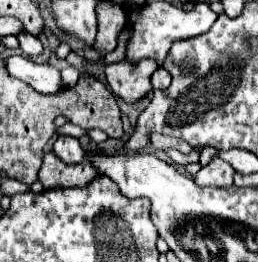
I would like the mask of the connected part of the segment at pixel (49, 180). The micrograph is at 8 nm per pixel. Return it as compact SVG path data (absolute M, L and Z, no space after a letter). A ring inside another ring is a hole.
M46 153L38 179L46 189L56 187L84 187L92 183L98 177L96 169L88 165L88 161L82 161L80 165L64 165L54 153Z

